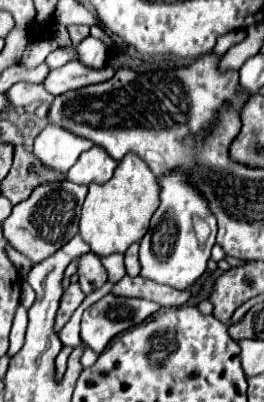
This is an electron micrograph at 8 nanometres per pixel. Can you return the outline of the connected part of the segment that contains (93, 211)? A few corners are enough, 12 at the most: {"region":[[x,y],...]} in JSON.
{"region":[[128,153],[90,185],[80,235],[124,253],[148,231],[158,179]]}

